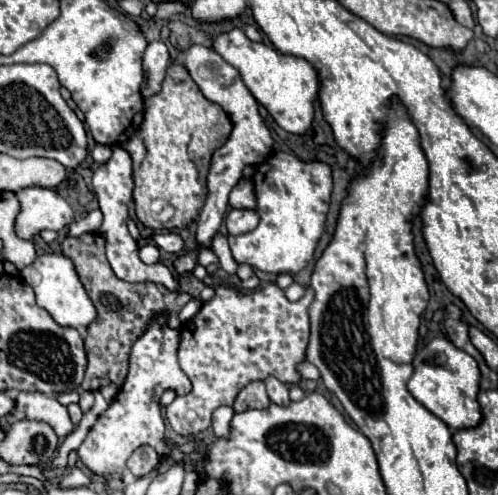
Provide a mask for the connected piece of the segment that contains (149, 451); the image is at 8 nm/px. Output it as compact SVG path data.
M141 445L139 449L135 449L127 461L127 467L135 477L147 475L153 469L153 465L157 465L157 451L149 445Z

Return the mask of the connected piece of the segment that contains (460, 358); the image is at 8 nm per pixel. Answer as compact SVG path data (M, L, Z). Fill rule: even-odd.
M435 337L425 347L417 349L411 365L413 375L407 383L407 389L425 409L447 423L449 429L467 429L479 425L481 407L477 403L477 393L481 375L471 355L457 349L449 339Z

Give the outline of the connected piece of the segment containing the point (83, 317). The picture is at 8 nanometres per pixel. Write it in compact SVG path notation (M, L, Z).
M45 253L41 257L37 257L31 265L27 265L21 271L21 277L33 287L35 295L37 295L37 305L41 309L45 309L55 323L59 323L61 327L87 327L95 321L97 317L97 309L91 301L91 297L87 295L85 287L81 285L77 271L73 269L73 261L69 261L69 257L65 255L55 255L55 253Z

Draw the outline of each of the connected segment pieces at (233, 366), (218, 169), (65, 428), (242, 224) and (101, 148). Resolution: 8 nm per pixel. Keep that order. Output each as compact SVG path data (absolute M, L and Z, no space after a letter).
M275 283L253 291L253 293L239 293L229 287L219 287L215 291L215 297L205 303L199 313L183 323L183 339L179 343L179 365L185 371L185 375L191 379L193 389L191 393L183 397L175 397L175 401L167 407L167 419L169 421L189 421L189 429L207 429L211 427L211 413L219 405L233 405L237 393L255 379L265 379L269 375L275 375L283 383L299 383L301 375L295 371L295 365L305 361L305 349L309 341L309 315L307 309L313 301L313 289L307 287L303 299L291 303L283 295L283 289Z
M191 45L185 53L185 67L191 73L193 81L199 85L199 89L203 91L203 95L221 105L231 121L233 121L233 131L229 141L213 155L211 161L211 171L209 171L209 179L207 179L207 187L209 187L209 195L205 201L205 207L201 209L199 217L197 217L197 233L195 233L195 249L185 251L183 255L179 255L173 263L175 273L177 275L191 275L193 269L197 267L197 257L199 257L199 249L211 249L211 241L213 237L219 233L223 215L227 211L227 199L229 193L233 189L233 185L237 185L237 181L241 179L241 173L247 165L255 165L261 163L273 149L273 139L265 127L265 123L259 117L257 111L257 101L251 95L251 91L245 87L241 75L237 73L237 69L233 69L219 53L215 53L209 47L203 45Z
M21 391L15 395L15 411L25 413L25 419L29 421L41 421L51 425L57 437L65 437L73 431L67 409L51 395Z
M231 209L225 219L225 227L227 227L229 235L249 233L257 227L257 223L259 223L257 211L245 211L245 209Z
M95 145L91 157L95 163L105 163L111 157L111 145Z

